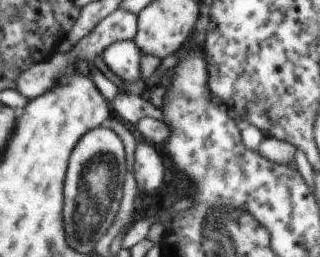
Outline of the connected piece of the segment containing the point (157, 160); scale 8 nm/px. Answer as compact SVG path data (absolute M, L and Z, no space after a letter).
M137 142L135 149L135 181L140 194L151 194L163 184L163 156L149 142Z

